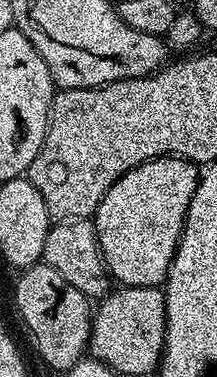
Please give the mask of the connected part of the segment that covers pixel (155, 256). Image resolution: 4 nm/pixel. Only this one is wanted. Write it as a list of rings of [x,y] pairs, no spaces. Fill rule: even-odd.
[[[161,155],[159,159],[139,163],[110,185],[98,205],[94,222],[104,265],[117,284],[160,287],[167,279],[201,174],[201,168],[188,159]]]

